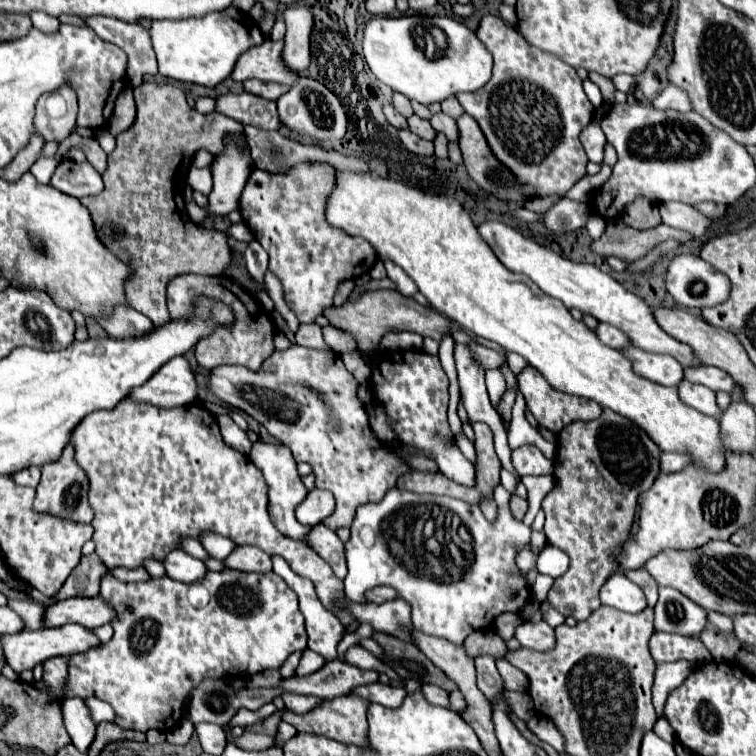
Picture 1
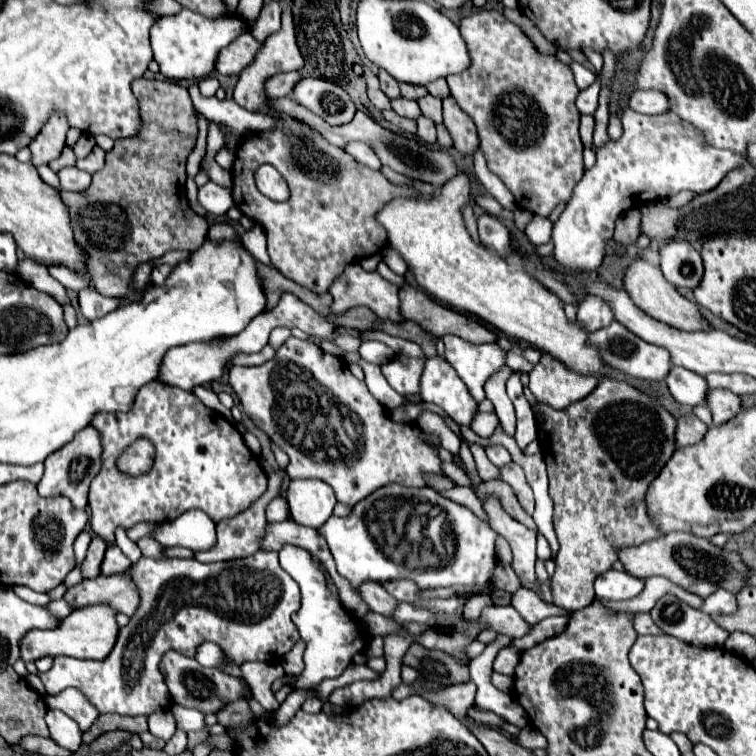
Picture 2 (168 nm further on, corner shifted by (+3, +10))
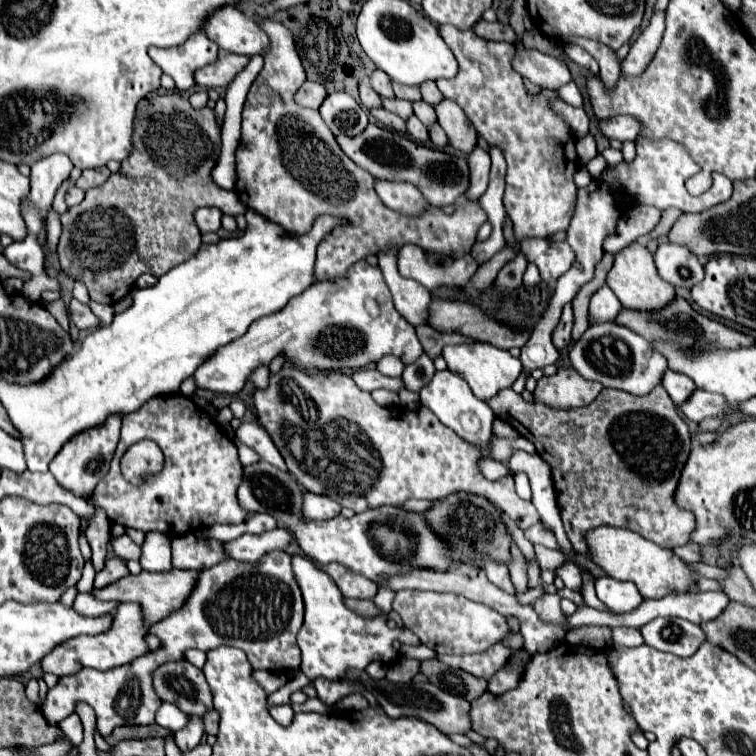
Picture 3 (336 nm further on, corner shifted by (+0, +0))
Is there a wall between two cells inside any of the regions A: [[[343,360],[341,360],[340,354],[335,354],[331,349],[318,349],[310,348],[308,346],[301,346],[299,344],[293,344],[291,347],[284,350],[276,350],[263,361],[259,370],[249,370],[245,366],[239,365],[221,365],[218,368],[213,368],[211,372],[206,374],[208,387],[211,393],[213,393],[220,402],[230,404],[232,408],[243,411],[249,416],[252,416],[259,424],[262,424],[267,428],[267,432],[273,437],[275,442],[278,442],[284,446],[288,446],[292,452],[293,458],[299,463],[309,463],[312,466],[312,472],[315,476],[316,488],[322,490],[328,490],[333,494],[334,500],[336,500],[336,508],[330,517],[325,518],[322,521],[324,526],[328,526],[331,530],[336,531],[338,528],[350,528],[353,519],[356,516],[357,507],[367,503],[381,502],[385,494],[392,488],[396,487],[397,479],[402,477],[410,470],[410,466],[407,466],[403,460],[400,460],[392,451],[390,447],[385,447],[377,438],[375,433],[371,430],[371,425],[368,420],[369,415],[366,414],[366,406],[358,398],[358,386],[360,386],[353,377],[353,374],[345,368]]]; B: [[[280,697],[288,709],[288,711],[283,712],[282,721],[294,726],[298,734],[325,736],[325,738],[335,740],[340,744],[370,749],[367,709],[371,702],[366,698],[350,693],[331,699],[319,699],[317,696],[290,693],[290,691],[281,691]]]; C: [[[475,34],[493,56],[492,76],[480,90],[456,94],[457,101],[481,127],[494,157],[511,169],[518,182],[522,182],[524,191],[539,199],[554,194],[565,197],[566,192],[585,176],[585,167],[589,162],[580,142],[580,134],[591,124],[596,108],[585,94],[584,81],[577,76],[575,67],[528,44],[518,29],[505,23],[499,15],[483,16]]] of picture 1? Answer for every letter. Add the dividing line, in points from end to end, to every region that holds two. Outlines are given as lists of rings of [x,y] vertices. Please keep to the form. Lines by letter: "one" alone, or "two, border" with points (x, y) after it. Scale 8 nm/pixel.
A: one
B: two, border (322, 700), (302, 713), (288, 711)
C: one

